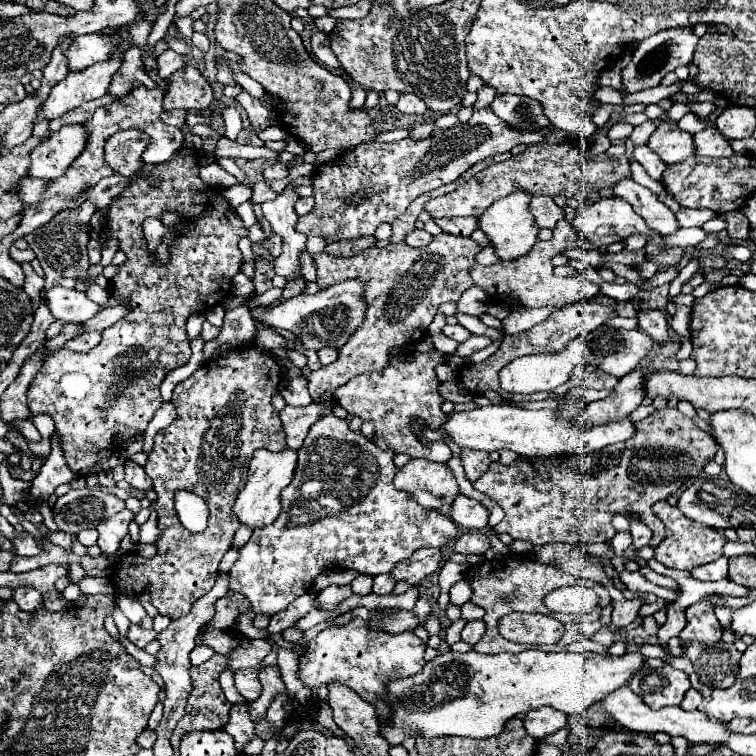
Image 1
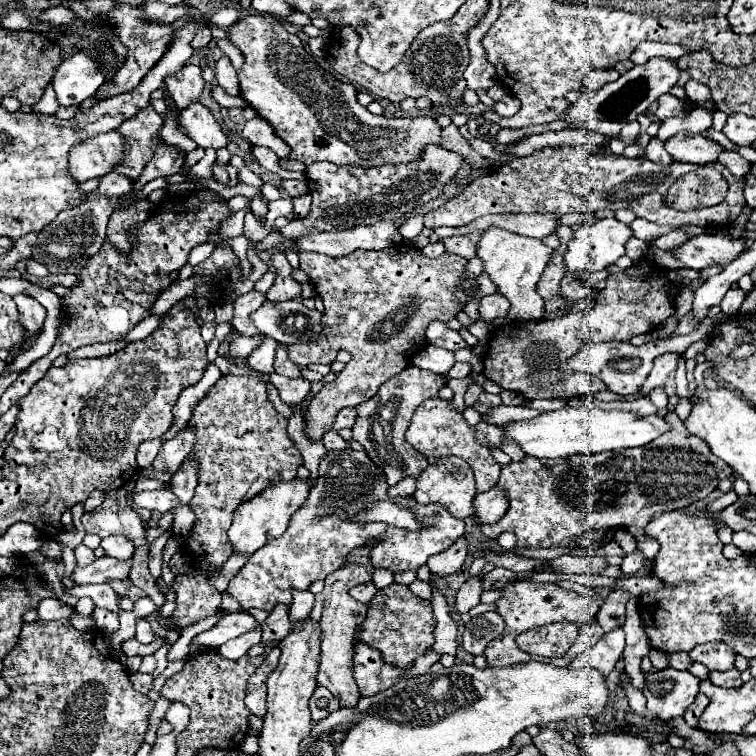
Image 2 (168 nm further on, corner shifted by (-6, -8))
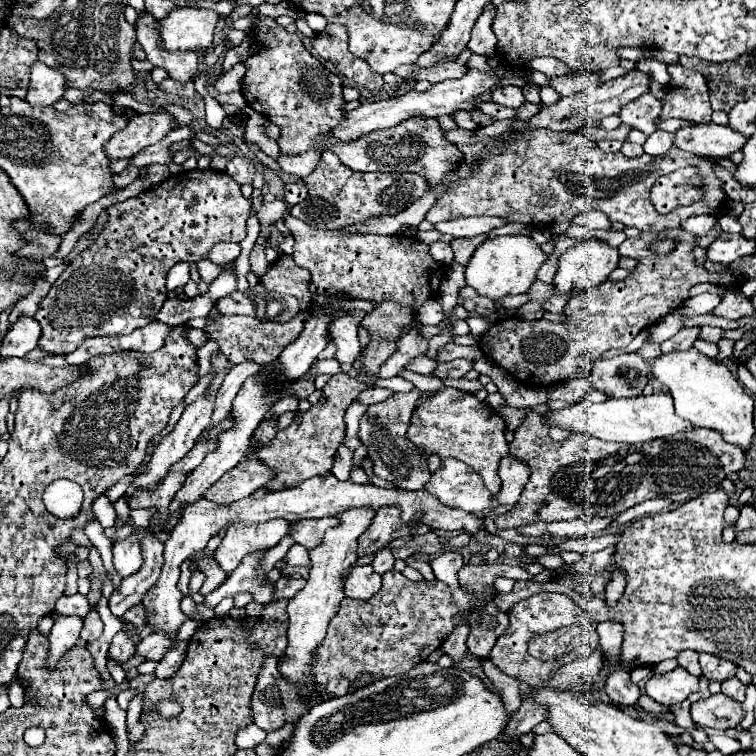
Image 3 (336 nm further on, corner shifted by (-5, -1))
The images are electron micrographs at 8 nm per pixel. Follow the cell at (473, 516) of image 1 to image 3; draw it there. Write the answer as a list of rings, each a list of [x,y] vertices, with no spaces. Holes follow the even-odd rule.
[[[505,456],[499,466],[499,476],[501,476],[501,490],[495,494],[495,500],[507,506],[517,504],[519,494],[529,480],[529,468],[525,464],[519,464],[519,460]]]

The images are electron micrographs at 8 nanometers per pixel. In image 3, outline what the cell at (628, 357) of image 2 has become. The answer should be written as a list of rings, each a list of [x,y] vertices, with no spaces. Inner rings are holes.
[[[631,352],[595,360],[595,370],[589,382],[593,390],[605,392],[609,398],[631,398],[643,392],[647,376],[647,360],[637,352]]]

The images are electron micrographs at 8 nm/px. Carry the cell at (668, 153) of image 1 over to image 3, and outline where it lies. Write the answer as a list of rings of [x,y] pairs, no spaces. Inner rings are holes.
[[[709,122],[709,124],[679,128],[675,132],[673,146],[677,146],[679,150],[691,152],[691,154],[727,158],[733,152],[741,150],[745,142],[747,138],[739,136],[739,132],[731,130],[729,126],[717,126]]]

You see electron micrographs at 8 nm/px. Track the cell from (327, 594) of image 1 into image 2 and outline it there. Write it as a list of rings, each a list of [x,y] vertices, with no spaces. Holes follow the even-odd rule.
[[[372,581],[362,583],[362,585],[356,585],[356,587],[350,589],[350,595],[352,595],[356,601],[360,601],[360,603],[368,603],[376,593],[378,593],[378,589],[376,589],[376,585],[374,585]]]

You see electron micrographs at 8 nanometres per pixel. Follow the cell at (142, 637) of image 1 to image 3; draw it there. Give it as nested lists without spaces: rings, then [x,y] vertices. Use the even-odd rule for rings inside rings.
[[[117,632],[117,634],[113,636],[111,648],[109,648],[109,656],[111,656],[113,660],[127,662],[133,654],[135,654],[135,644],[133,644],[133,640],[131,640],[125,632]]]

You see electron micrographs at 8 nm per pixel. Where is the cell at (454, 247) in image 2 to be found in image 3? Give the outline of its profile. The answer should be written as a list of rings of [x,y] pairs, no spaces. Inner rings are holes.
[[[475,236],[475,238],[453,238],[451,248],[455,252],[455,260],[459,264],[467,264],[469,258],[473,256],[473,250],[485,240],[487,236]]]

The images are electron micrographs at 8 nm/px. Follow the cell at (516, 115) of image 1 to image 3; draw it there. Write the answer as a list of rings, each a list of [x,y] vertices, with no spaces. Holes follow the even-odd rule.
[[[503,86],[493,92],[493,102],[507,108],[519,108],[525,102],[525,96],[519,86]]]

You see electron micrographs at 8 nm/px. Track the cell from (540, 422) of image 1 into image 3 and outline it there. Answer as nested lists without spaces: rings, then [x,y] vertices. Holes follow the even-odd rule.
[[[657,392],[653,396],[609,398],[601,404],[591,404],[589,400],[581,400],[569,408],[545,412],[543,422],[549,424],[549,428],[561,428],[565,432],[575,432],[575,434],[591,434],[599,440],[623,442],[623,444],[649,442],[655,438],[673,436],[677,432],[693,428],[693,424],[687,424],[687,420],[683,420],[675,414],[671,396],[663,394],[663,392]]]

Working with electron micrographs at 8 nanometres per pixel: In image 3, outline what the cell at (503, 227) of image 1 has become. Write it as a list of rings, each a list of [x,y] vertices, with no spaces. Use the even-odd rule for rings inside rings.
[[[521,234],[495,236],[495,238],[487,238],[473,252],[465,268],[465,278],[469,286],[473,286],[479,294],[491,300],[499,300],[503,296],[513,296],[513,294],[525,294],[531,288],[531,284],[537,280],[537,272],[545,262],[545,258],[547,254],[531,236],[521,236]]]

